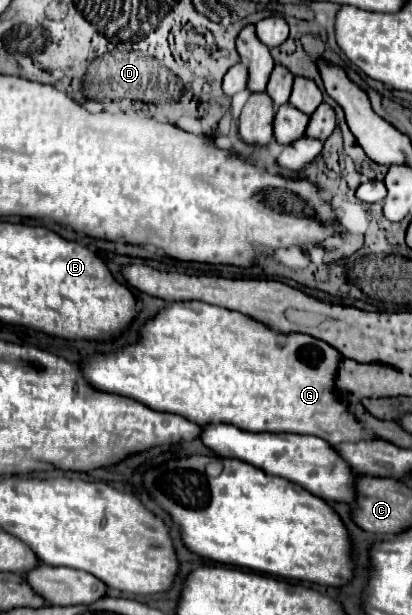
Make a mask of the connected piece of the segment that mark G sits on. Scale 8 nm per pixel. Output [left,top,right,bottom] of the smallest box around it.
[82,302,380,446]

